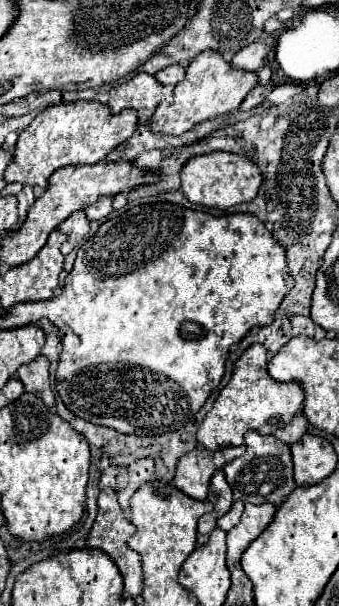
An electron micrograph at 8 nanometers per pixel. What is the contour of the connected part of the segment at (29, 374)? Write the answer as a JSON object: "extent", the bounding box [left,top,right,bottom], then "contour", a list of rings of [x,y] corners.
{"extent":[18,355,54,405],"contour":[[[38,355],[34,361],[22,365],[18,369],[20,381],[24,383],[24,389],[28,393],[38,395],[46,405],[54,403],[54,393],[50,389],[50,375],[48,375],[50,361],[44,355]]]}

